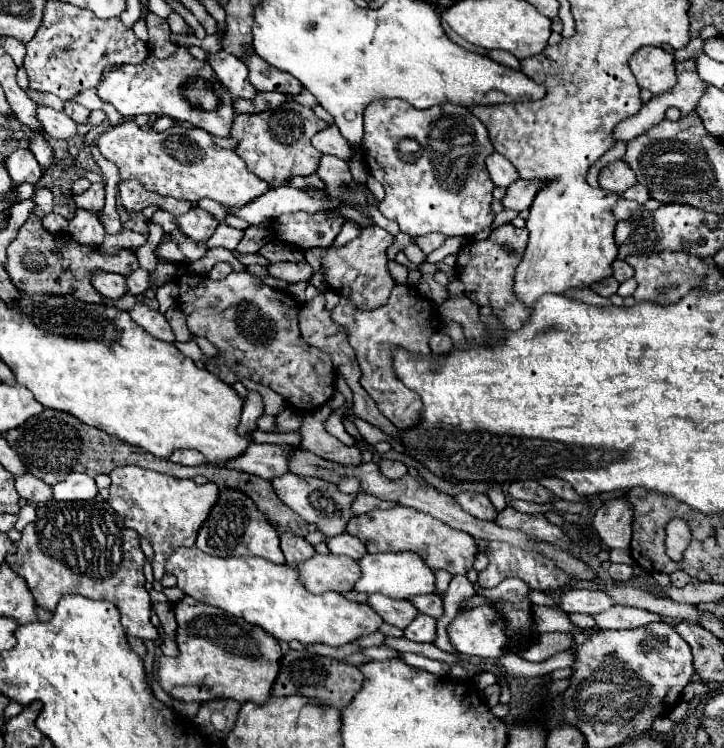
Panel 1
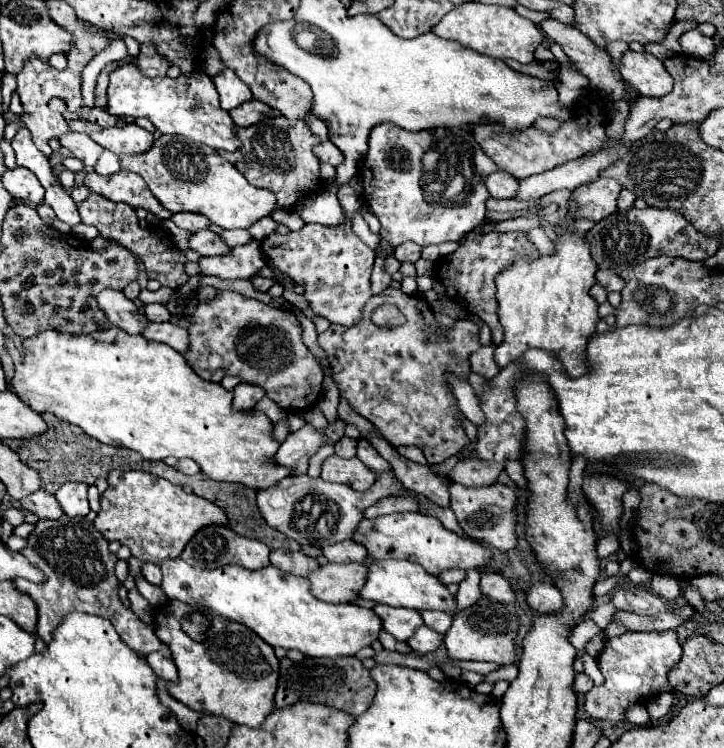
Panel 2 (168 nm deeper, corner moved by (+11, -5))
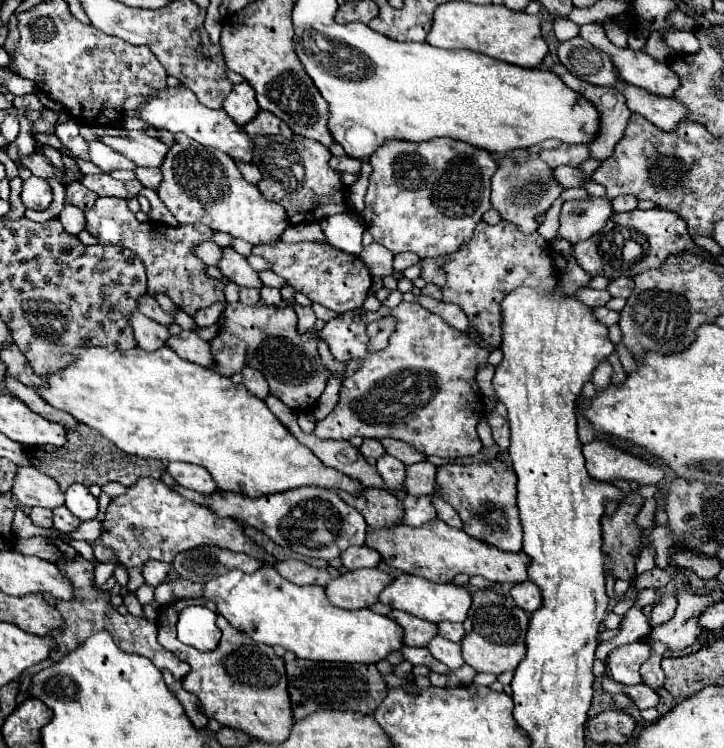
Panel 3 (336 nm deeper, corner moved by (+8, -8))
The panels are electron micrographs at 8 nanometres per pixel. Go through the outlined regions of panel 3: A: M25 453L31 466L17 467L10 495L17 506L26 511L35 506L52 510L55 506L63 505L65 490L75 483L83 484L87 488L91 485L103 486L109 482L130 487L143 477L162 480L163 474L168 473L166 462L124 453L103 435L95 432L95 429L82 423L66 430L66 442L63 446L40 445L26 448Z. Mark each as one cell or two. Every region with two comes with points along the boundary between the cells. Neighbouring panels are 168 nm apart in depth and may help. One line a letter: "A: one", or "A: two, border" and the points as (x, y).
A: two, border (31, 466), (33, 465), (41, 472), (50, 476), (58, 487), (64, 491)

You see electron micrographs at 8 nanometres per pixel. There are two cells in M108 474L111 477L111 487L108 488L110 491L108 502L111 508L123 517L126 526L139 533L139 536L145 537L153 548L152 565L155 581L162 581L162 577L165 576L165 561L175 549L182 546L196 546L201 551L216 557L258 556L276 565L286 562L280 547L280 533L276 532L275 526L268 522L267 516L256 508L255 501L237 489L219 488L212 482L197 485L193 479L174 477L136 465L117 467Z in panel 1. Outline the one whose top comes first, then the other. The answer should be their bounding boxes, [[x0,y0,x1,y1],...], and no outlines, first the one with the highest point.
[[108,465,220,582],[195,488,286,565]]

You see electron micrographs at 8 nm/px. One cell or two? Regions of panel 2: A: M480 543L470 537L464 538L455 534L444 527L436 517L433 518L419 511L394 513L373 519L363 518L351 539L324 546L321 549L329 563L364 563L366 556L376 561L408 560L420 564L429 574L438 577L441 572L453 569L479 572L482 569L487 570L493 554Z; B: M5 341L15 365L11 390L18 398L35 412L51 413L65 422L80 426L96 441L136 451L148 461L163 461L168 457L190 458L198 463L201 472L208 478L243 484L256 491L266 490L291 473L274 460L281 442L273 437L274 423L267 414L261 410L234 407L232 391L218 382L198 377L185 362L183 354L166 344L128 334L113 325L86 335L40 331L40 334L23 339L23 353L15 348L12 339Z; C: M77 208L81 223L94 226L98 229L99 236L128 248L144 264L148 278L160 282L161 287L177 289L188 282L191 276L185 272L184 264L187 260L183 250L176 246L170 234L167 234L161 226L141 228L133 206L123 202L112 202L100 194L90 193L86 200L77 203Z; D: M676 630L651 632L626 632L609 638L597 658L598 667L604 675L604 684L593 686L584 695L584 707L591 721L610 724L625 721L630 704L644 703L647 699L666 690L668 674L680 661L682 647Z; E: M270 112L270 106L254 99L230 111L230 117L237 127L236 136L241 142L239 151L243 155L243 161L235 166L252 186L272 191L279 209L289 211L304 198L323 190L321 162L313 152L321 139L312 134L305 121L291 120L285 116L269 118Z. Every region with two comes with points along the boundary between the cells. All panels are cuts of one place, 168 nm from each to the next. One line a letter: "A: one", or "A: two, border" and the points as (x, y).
A: two, border (350, 539), (360, 543), (368, 555)
B: one
C: one
D: one
E: two, border (268, 117), (252, 125), (237, 127)

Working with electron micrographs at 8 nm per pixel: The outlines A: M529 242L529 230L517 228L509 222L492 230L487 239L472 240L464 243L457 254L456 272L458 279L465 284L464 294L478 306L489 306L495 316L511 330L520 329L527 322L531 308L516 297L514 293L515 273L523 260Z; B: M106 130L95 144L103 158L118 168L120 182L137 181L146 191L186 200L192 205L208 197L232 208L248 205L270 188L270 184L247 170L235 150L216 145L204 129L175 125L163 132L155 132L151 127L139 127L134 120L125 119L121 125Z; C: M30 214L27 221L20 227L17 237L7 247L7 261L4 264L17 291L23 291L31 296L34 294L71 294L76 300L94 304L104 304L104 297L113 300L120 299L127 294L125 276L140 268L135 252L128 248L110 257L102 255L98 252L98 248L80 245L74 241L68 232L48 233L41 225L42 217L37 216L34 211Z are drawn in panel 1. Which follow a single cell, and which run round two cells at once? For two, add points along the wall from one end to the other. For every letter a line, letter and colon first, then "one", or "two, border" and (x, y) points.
A: one
B: one
C: two, border (124, 276), (118, 272), (101, 269), (93, 271), (89, 275), (90, 282), (103, 297)

